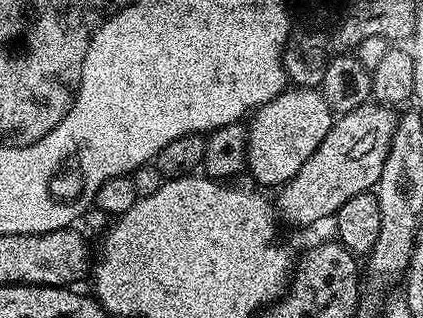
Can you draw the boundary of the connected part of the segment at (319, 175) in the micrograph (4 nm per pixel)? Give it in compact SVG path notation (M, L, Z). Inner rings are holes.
M372 101L351 113L334 118L333 127L323 137L319 149L307 157L303 169L295 173L280 188L281 196L275 199L275 207L280 218L289 223L321 223L324 219L332 220L336 216L339 205L344 205L351 197L356 197L364 191L374 190L383 173L383 161L387 161L387 153L391 149L391 137L395 137L398 116L394 108L383 107Z

